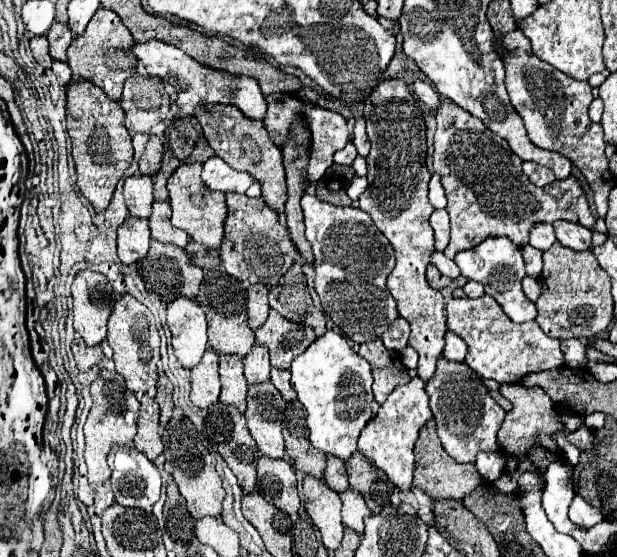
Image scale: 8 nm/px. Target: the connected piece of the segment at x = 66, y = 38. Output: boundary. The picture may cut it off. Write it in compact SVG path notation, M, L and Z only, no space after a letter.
M54 21L54 25L50 27L50 33L46 37L50 43L50 57L56 61L66 61L66 49L72 41L72 33L70 33L68 25Z

